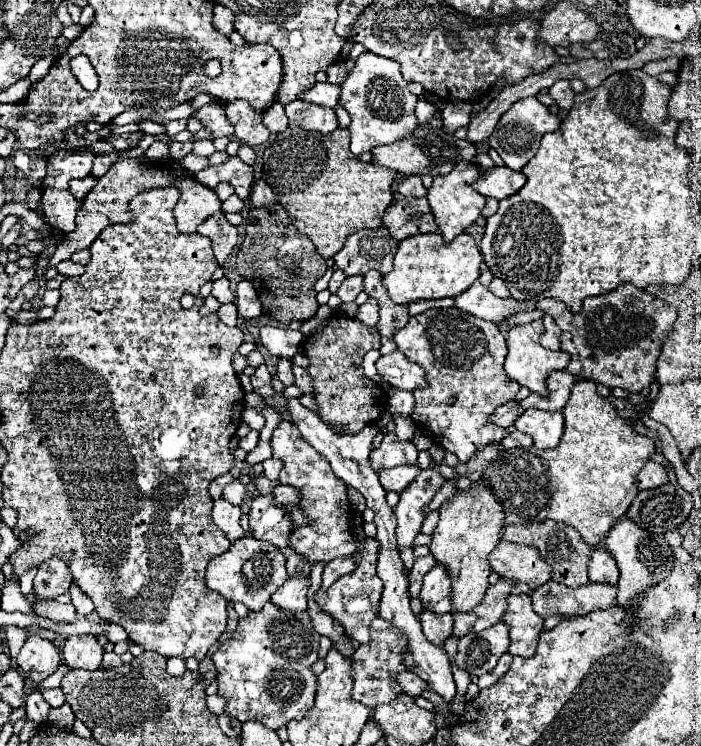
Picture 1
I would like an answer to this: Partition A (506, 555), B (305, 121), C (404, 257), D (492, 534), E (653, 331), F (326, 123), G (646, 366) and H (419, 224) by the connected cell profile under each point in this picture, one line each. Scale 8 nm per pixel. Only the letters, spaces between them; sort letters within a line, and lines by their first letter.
A
B F
C
D
E G
H

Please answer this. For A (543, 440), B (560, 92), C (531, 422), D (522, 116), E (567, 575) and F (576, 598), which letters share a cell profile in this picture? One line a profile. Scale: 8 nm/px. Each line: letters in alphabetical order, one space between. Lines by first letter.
A C
B
D
E
F

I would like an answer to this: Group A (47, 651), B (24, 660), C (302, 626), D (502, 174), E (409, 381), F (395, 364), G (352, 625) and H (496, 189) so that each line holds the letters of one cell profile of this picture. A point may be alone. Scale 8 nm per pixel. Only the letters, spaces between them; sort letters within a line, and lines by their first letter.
A B
C
D H
E F
G

